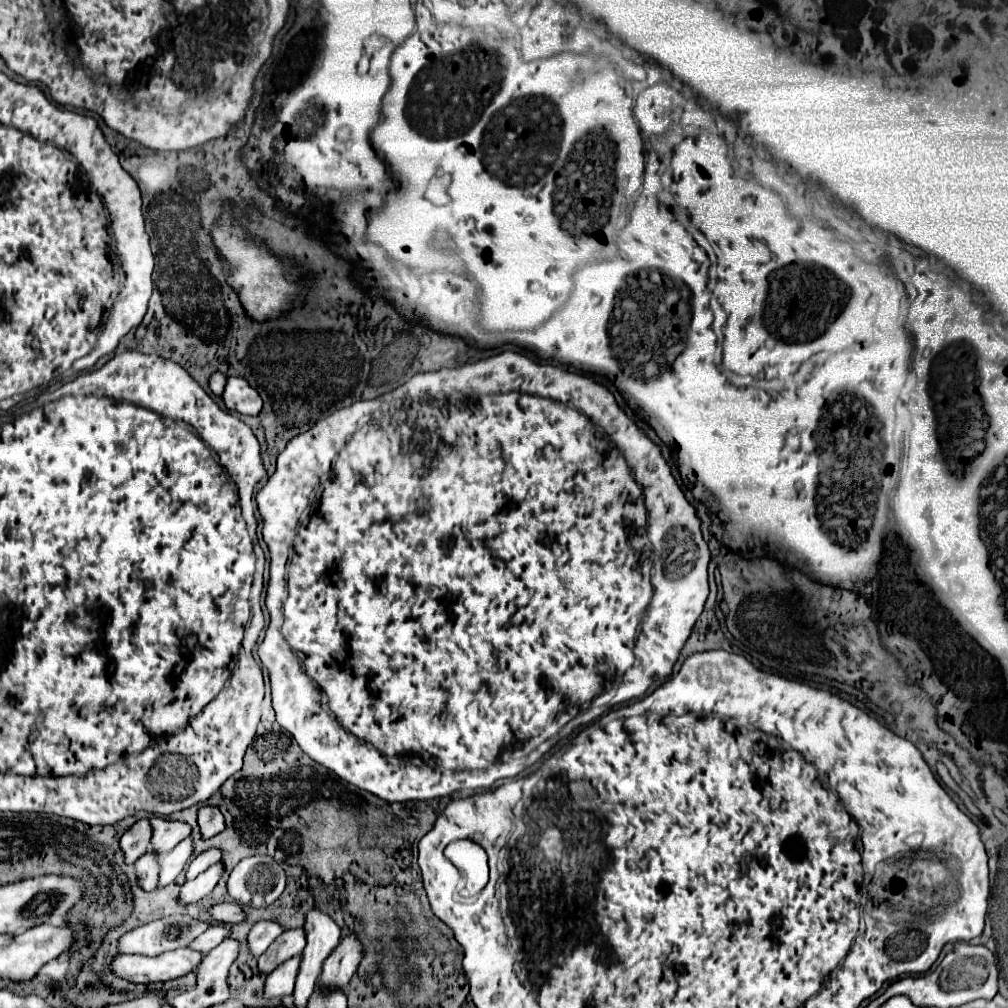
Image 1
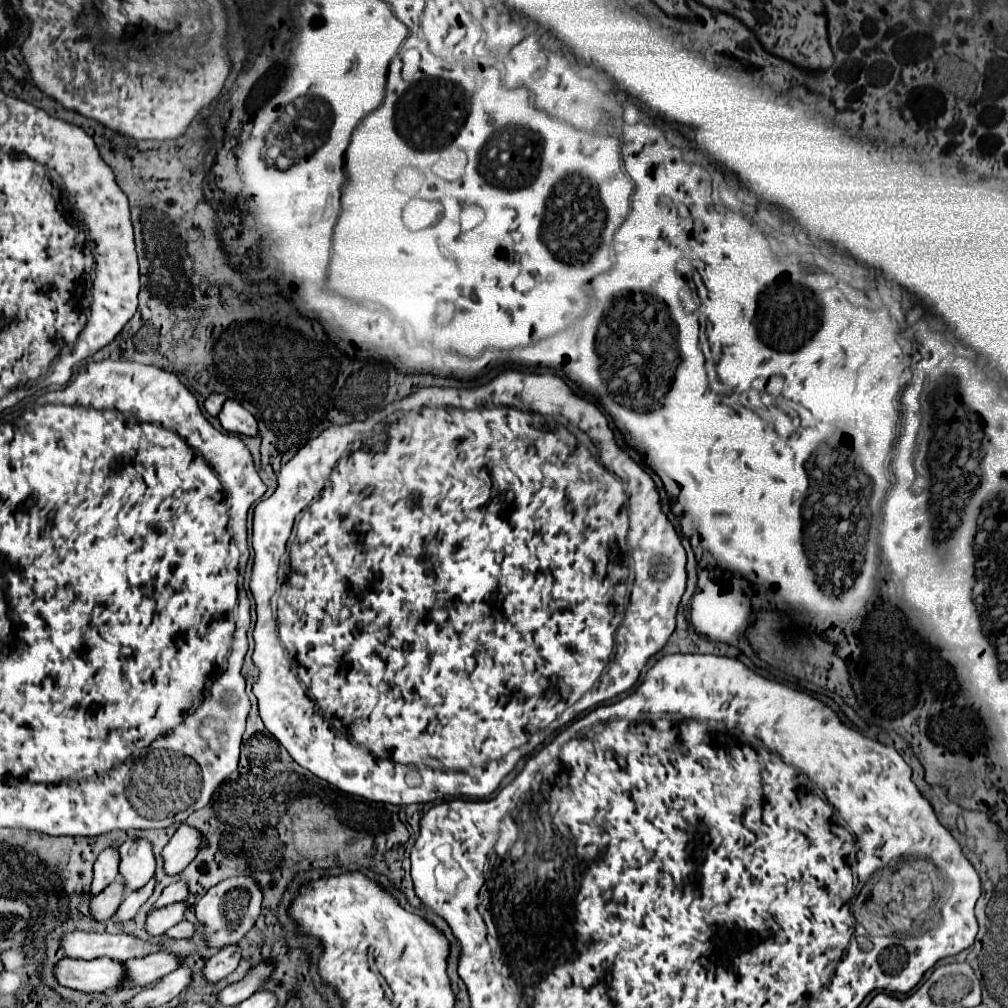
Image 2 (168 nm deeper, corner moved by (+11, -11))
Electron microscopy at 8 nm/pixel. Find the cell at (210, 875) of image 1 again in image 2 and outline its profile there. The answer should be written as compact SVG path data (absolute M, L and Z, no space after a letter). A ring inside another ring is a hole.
M181 900L181 902L169 904L169 906L151 910L149 916L147 916L147 932L151 936L161 936L163 932L167 932L177 922L183 920L185 910L187 910L187 900Z

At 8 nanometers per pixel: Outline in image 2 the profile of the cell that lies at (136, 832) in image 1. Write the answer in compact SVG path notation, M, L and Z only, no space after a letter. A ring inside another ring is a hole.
M107 848L99 854L95 862L95 876L93 876L93 886L91 892L99 894L105 886L109 886L119 872L119 850L117 848Z

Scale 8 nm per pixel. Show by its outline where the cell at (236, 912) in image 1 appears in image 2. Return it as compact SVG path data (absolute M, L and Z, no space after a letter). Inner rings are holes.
M183 918L179 924L175 924L175 926L173 926L169 932L165 932L165 934L171 936L171 938L191 938L195 932L197 932L197 926Z

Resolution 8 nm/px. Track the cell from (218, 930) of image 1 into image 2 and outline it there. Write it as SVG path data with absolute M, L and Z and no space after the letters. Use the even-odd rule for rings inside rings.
M157 952L153 956L127 960L125 968L131 974L127 986L133 988L133 986L147 986L151 982L157 982L163 976L177 970L181 964L183 964L183 958L179 954L171 954L171 952Z

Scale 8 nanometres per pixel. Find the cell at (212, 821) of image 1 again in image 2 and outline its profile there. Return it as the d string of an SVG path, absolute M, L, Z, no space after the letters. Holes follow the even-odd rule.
M181 824L173 834L171 842L163 850L165 858L165 872L167 874L181 874L183 868L197 856L201 848L207 846L207 838L197 830L189 828L189 824Z

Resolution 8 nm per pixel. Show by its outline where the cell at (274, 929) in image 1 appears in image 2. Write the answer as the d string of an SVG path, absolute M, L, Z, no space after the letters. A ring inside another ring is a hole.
M237 944L221 948L215 956L211 956L207 960L207 964L205 964L205 978L209 982L223 980L225 976L229 976L231 972L237 970L241 958L243 958L243 950Z

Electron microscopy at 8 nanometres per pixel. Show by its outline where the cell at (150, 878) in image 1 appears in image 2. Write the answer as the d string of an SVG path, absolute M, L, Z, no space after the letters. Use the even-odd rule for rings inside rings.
M115 880L111 882L101 894L93 896L91 900L91 914L95 920L109 920L117 914L117 908L121 906L125 896L125 882Z

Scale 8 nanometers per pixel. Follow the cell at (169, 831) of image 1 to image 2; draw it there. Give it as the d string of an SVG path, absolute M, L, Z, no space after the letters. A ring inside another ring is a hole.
M127 838L119 846L121 864L119 876L127 882L127 890L137 890L147 884L147 880L155 874L155 854L153 844L145 838Z

